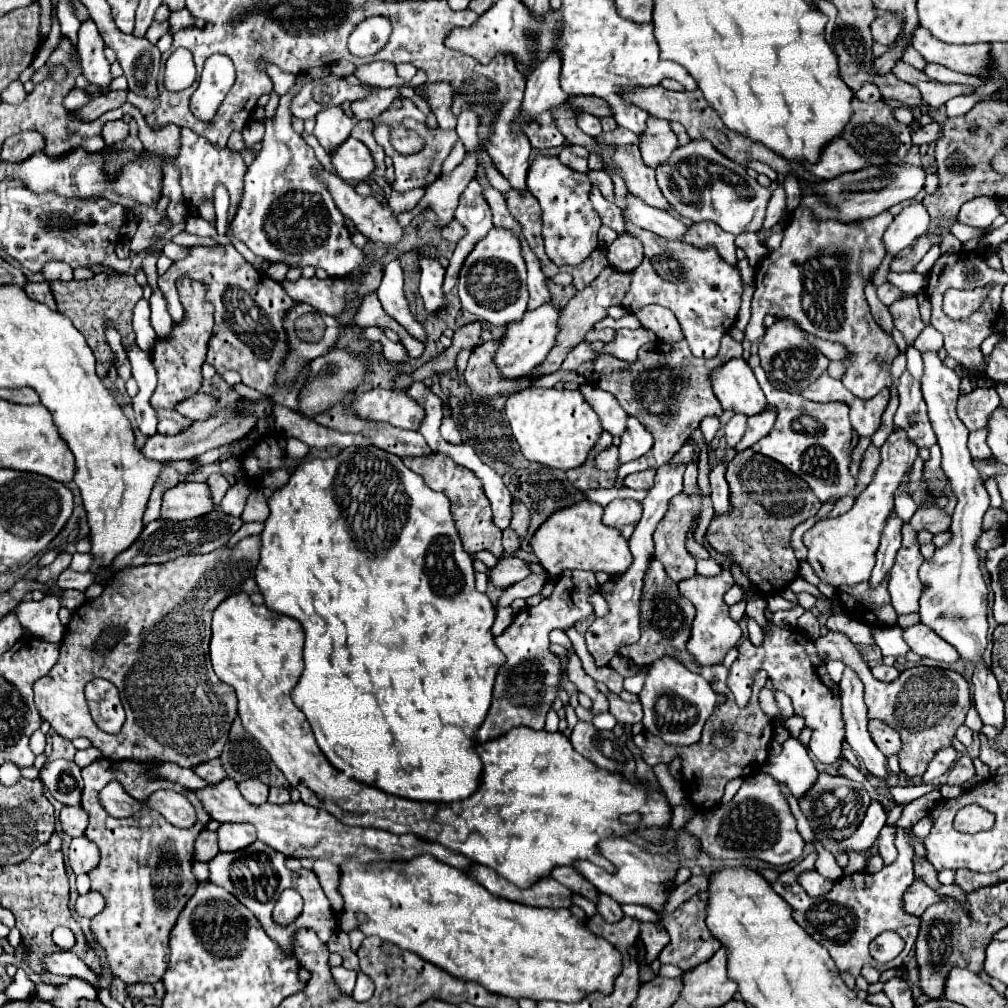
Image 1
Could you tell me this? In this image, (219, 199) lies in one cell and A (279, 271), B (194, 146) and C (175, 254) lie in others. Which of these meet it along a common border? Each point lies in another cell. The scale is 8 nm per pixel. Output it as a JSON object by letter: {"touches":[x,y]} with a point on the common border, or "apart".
{"A":"apart","B":{"touches":[229,196]},"C":"apart"}

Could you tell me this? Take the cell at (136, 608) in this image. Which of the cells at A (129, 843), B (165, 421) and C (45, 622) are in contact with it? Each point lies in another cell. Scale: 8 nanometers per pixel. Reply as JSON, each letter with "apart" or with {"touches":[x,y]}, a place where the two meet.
{"A":{"touches":[128,759]},"B":"apart","C":{"touches":[63,635]}}

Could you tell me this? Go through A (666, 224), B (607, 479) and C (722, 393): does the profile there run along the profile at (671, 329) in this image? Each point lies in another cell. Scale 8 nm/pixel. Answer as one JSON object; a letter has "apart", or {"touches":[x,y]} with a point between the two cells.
{"A":"apart","B":{"touches":[669,343]},"C":"apart"}

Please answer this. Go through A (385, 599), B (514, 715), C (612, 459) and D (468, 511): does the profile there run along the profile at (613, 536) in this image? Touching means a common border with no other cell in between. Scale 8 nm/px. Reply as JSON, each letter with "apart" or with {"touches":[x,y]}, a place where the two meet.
{"A":"apart","B":{"touches":[575,569]},"C":"apart","D":"apart"}

